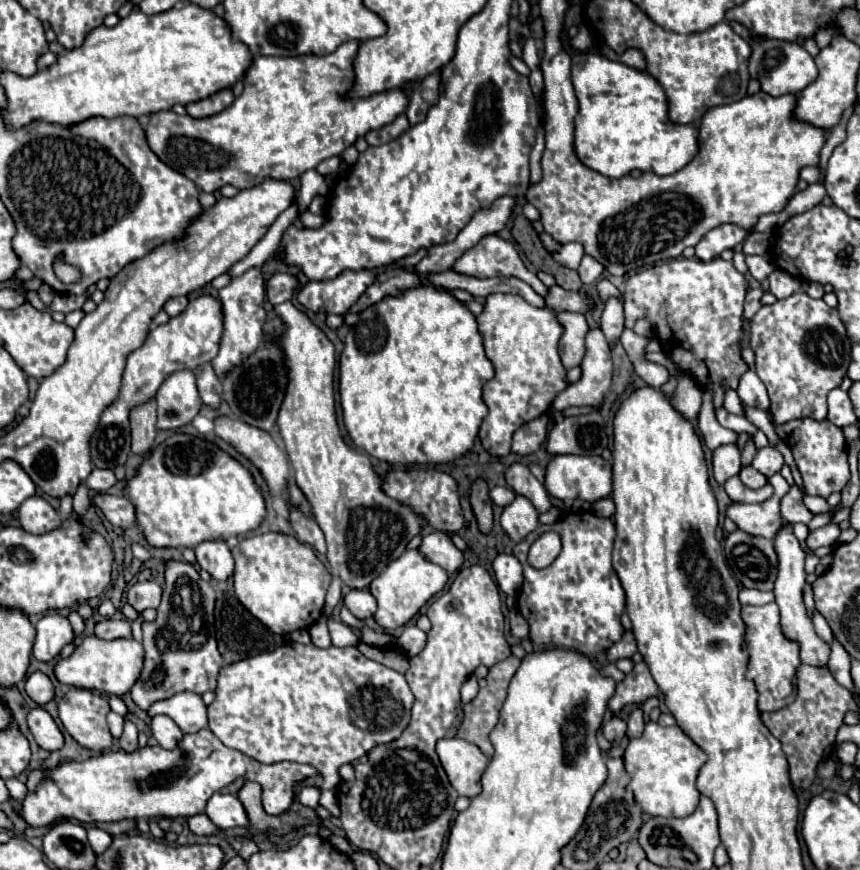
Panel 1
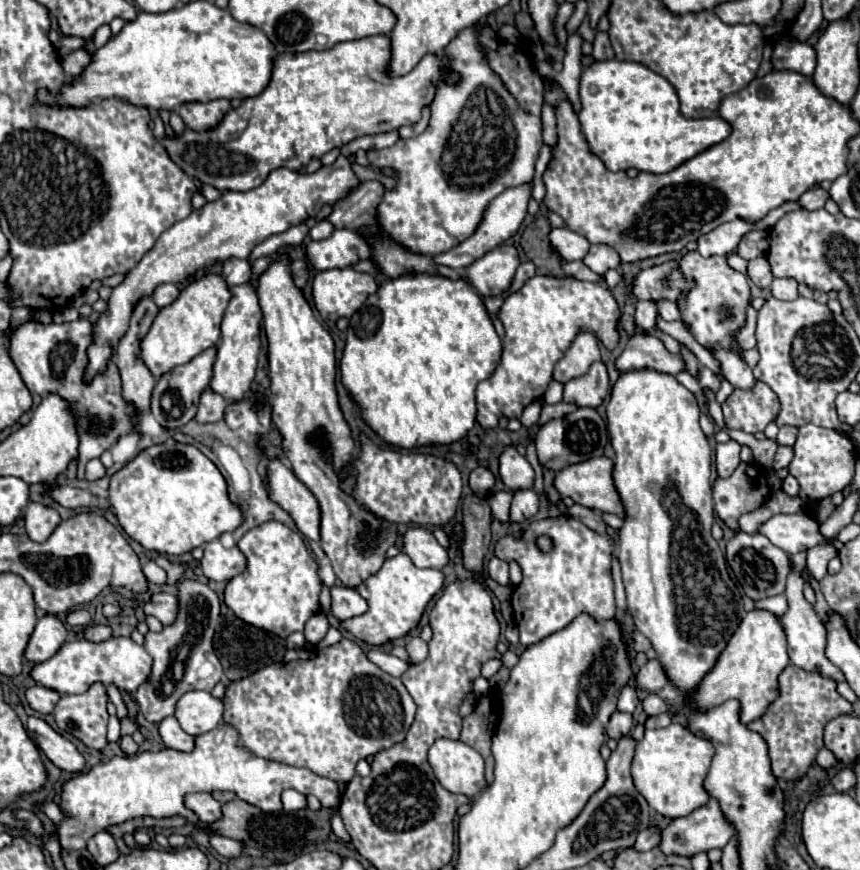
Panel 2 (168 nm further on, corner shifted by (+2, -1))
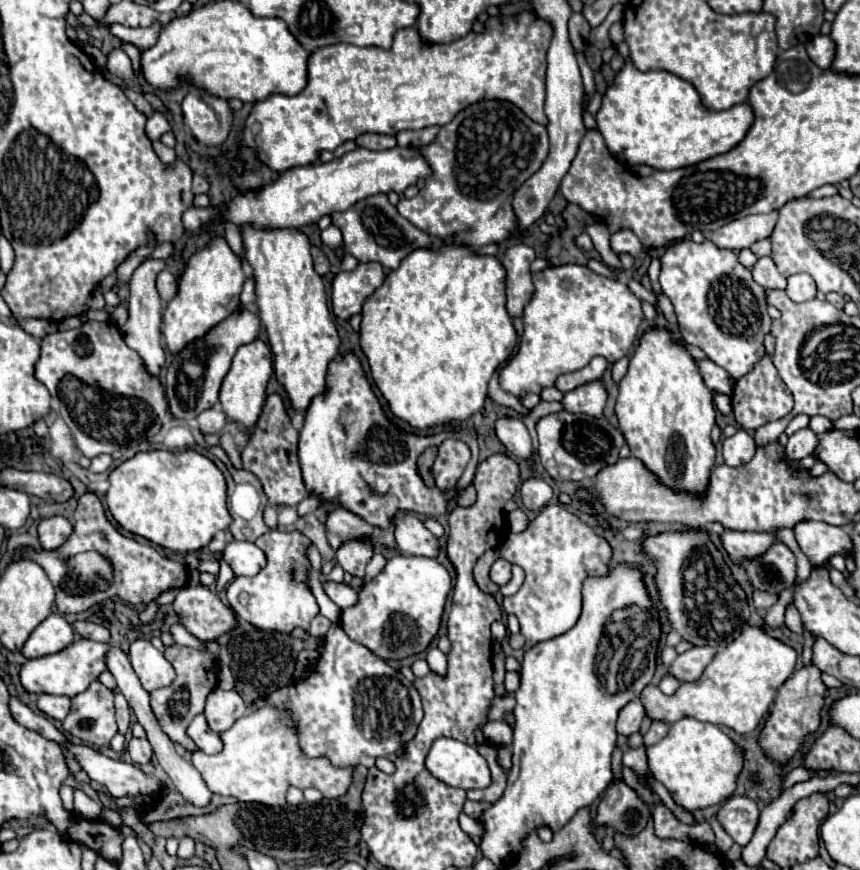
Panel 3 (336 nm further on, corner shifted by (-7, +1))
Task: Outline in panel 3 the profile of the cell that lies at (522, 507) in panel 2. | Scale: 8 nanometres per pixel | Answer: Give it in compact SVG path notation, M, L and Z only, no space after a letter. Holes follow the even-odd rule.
M529 478L529 480L525 480L521 484L519 494L521 494L521 502L529 510L541 510L543 506L549 504L549 500L553 496L553 490L551 490L551 486L545 480L541 480L541 478Z

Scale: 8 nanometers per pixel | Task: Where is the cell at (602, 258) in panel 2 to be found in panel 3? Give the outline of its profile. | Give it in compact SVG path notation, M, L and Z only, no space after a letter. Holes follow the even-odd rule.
M619 230L619 232L615 232L615 234L611 236L611 248L613 248L617 254L629 252L629 254L633 254L633 256L637 256L637 254L643 250L643 246L641 246L641 242L639 242L639 238L635 236L633 230Z

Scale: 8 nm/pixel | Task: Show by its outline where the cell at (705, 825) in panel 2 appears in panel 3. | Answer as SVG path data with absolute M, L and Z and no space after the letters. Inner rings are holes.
M733 796L729 802L721 806L717 818L723 824L723 828L729 832L729 836L739 846L745 846L753 838L759 820L759 808L757 802L747 796Z

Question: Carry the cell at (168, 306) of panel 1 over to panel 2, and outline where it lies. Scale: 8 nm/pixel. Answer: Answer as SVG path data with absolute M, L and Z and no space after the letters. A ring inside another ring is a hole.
M160 284L154 290L152 300L156 302L158 308L164 308L164 306L170 306L178 296L180 296L180 288L176 284Z

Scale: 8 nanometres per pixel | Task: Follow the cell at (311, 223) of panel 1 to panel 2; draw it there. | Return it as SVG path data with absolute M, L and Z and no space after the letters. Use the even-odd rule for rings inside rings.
M320 220L320 222L310 230L310 238L312 238L312 240L324 240L324 238L328 238L328 236L332 234L332 230L334 230L334 226L332 226L328 220Z

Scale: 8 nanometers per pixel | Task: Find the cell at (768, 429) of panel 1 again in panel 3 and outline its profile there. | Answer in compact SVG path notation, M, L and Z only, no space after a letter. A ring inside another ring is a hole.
M763 356L751 370L751 374L745 374L743 378L739 378L735 382L735 388L733 388L733 396L731 396L731 406L733 406L733 414L735 414L735 420L745 428L745 430L757 430L759 426L771 422L771 420L777 420L777 418L783 418L785 414L791 412L793 408L793 396L791 392L787 390L785 382L779 378L773 362L771 362L771 356Z

